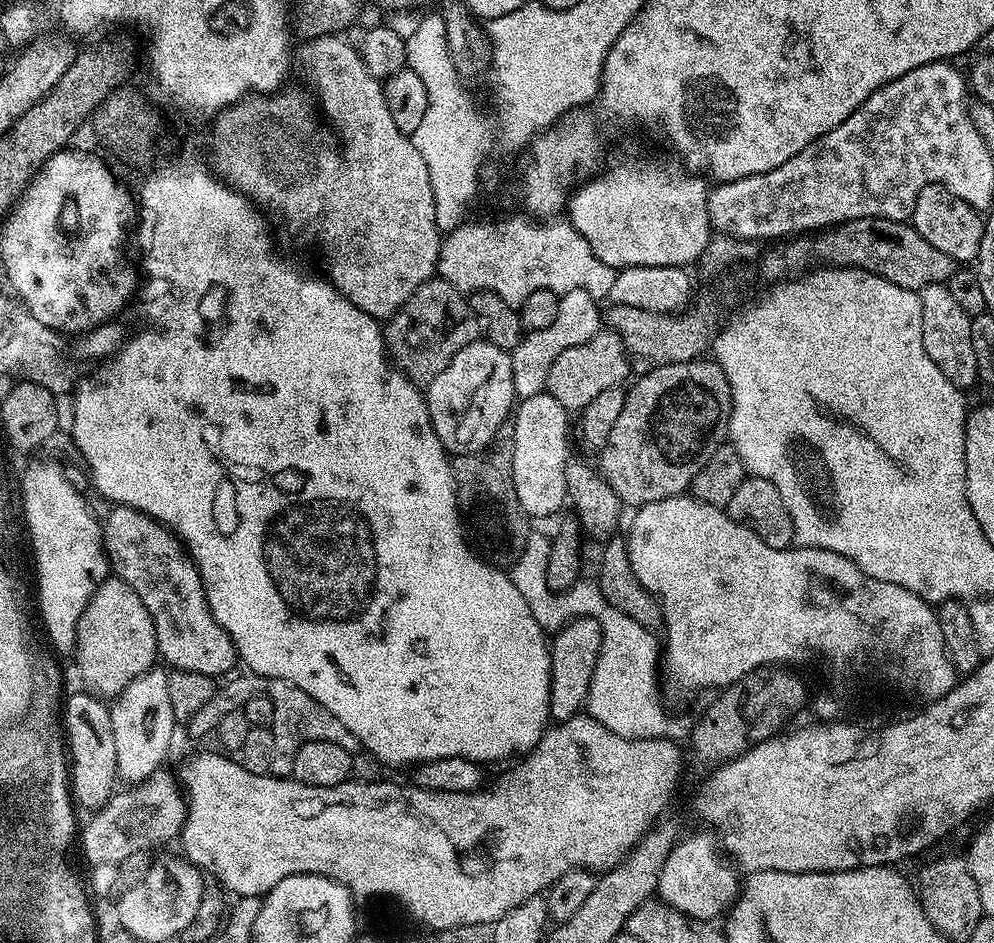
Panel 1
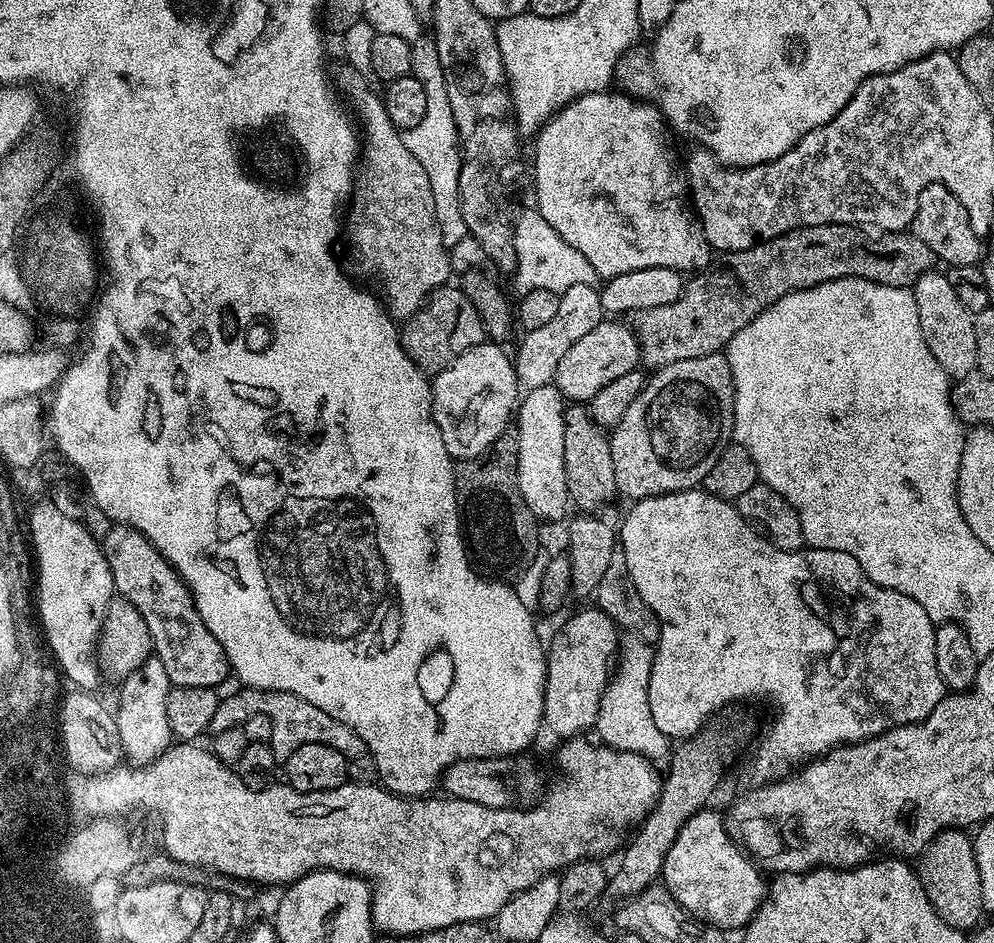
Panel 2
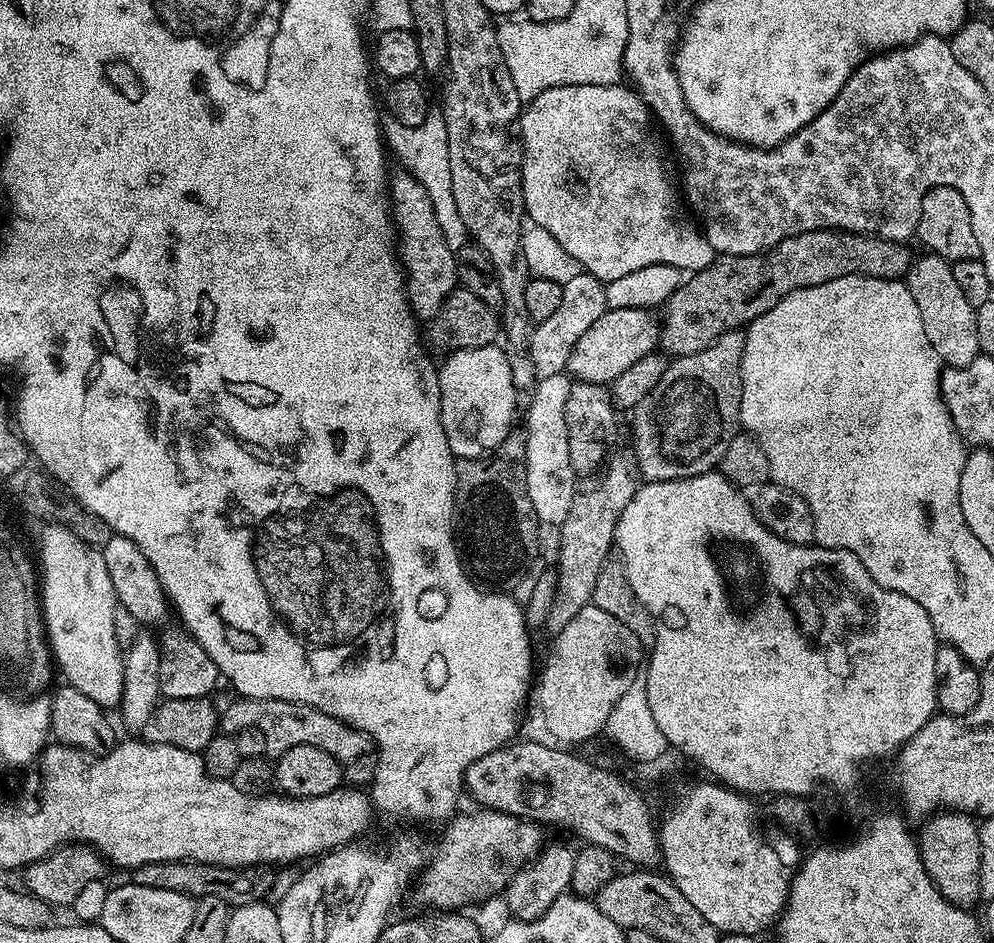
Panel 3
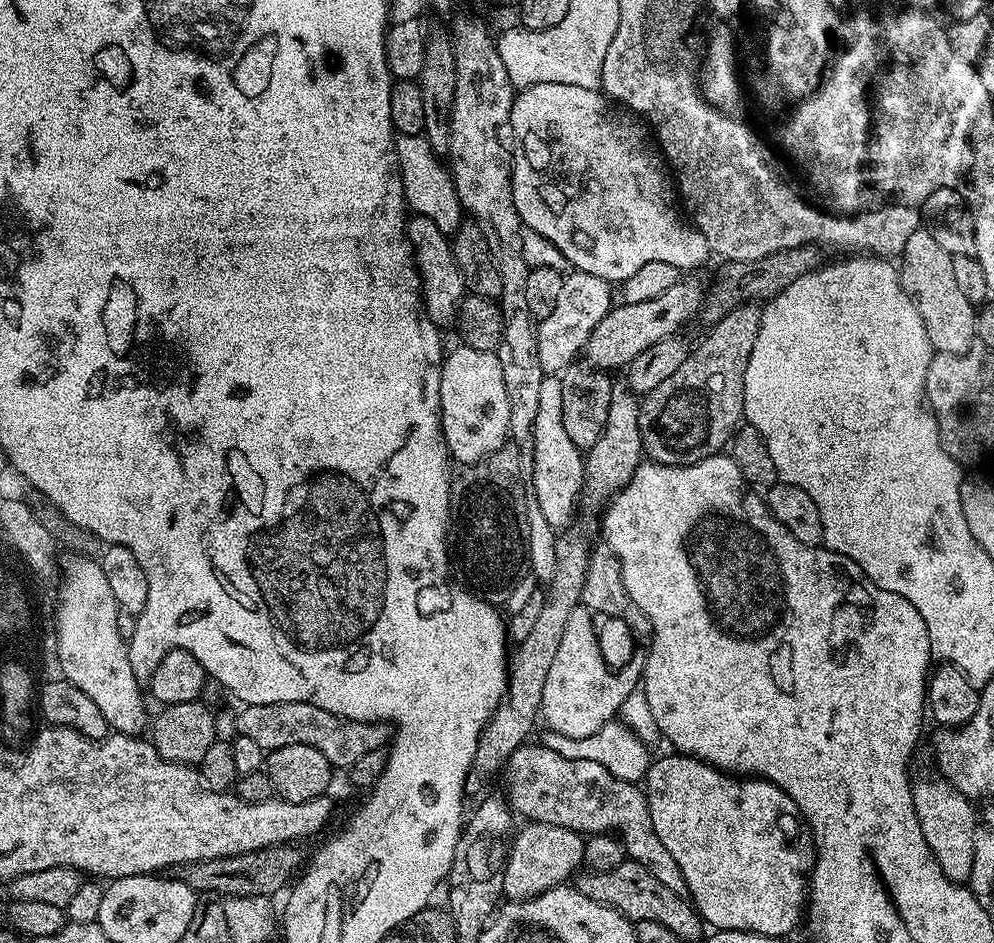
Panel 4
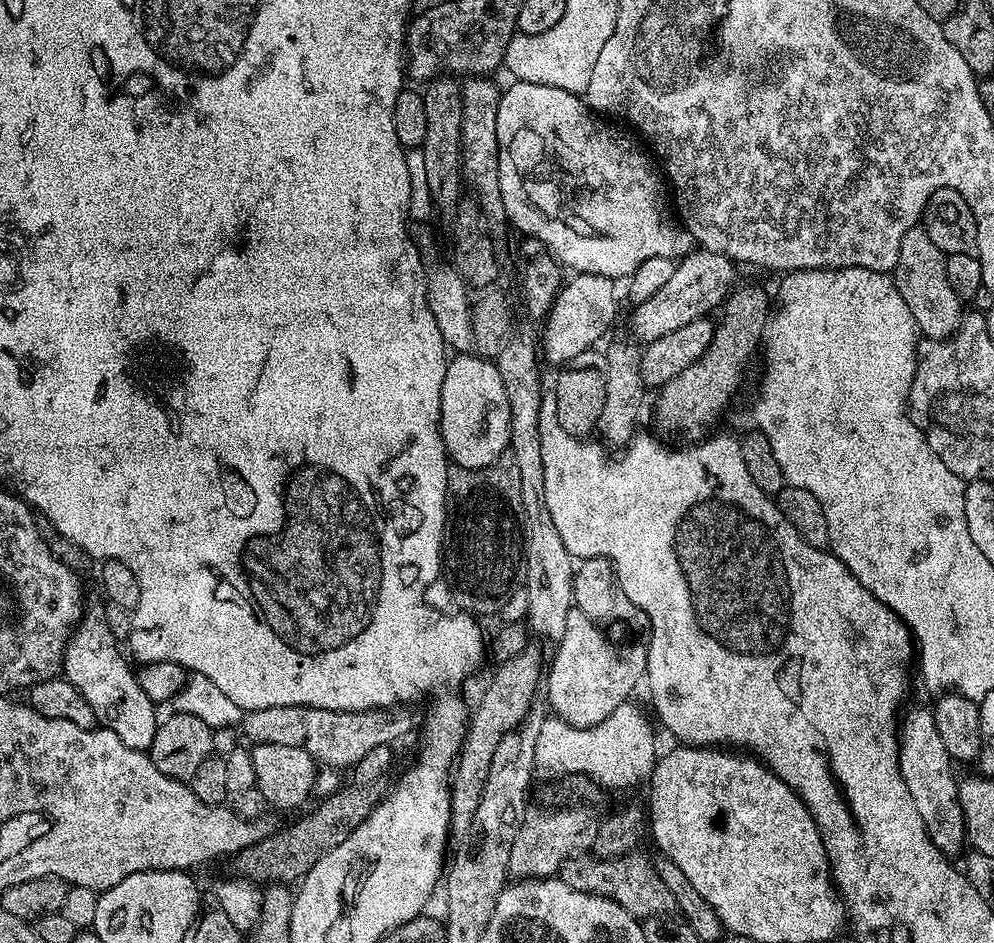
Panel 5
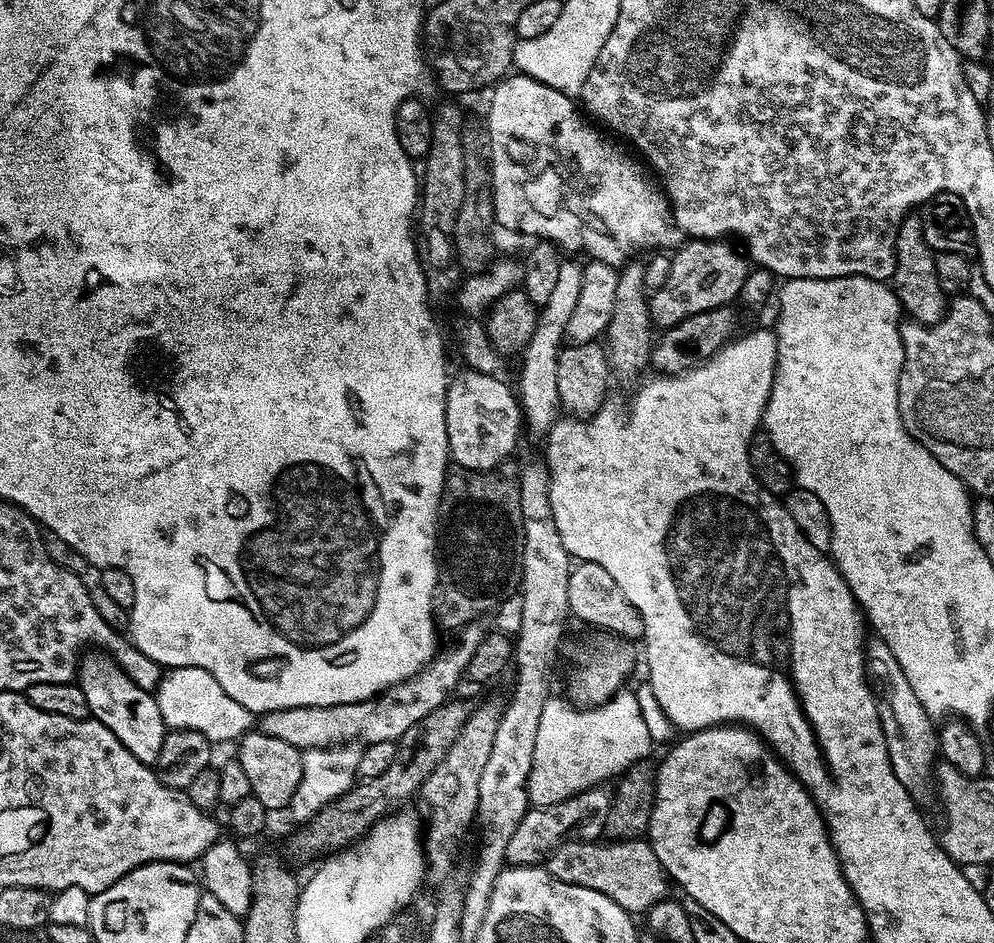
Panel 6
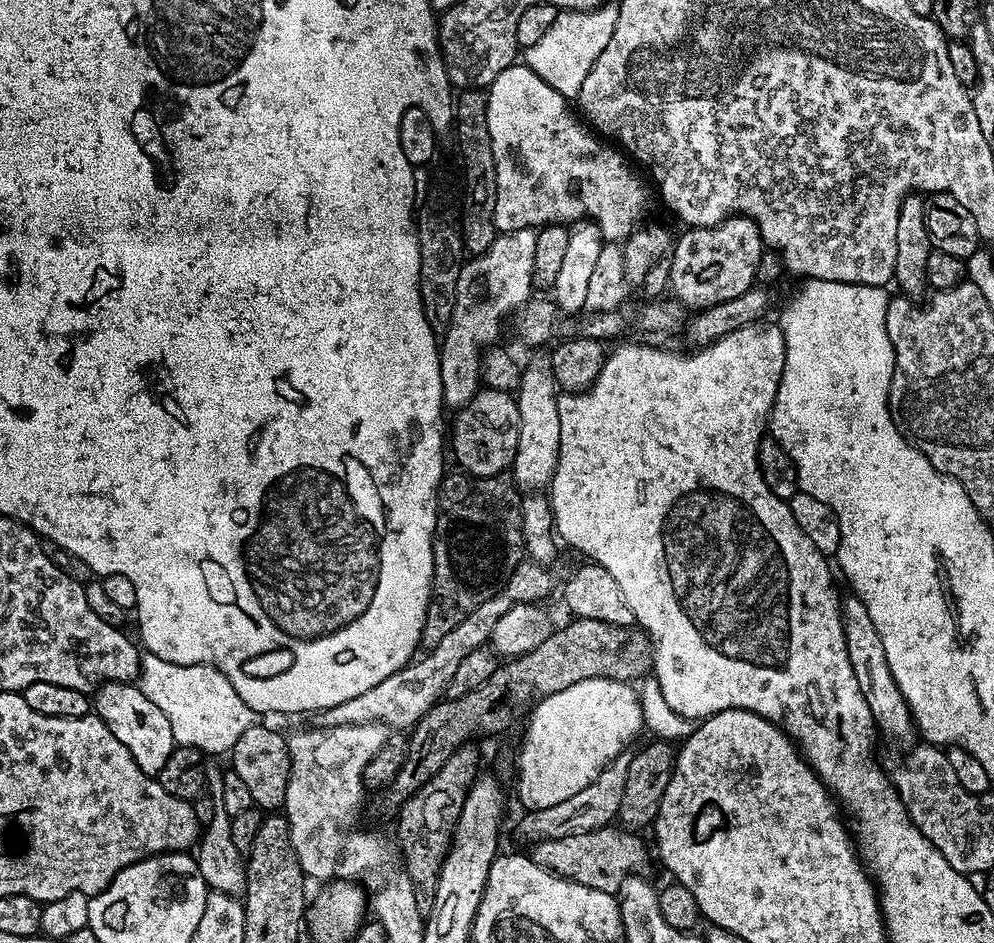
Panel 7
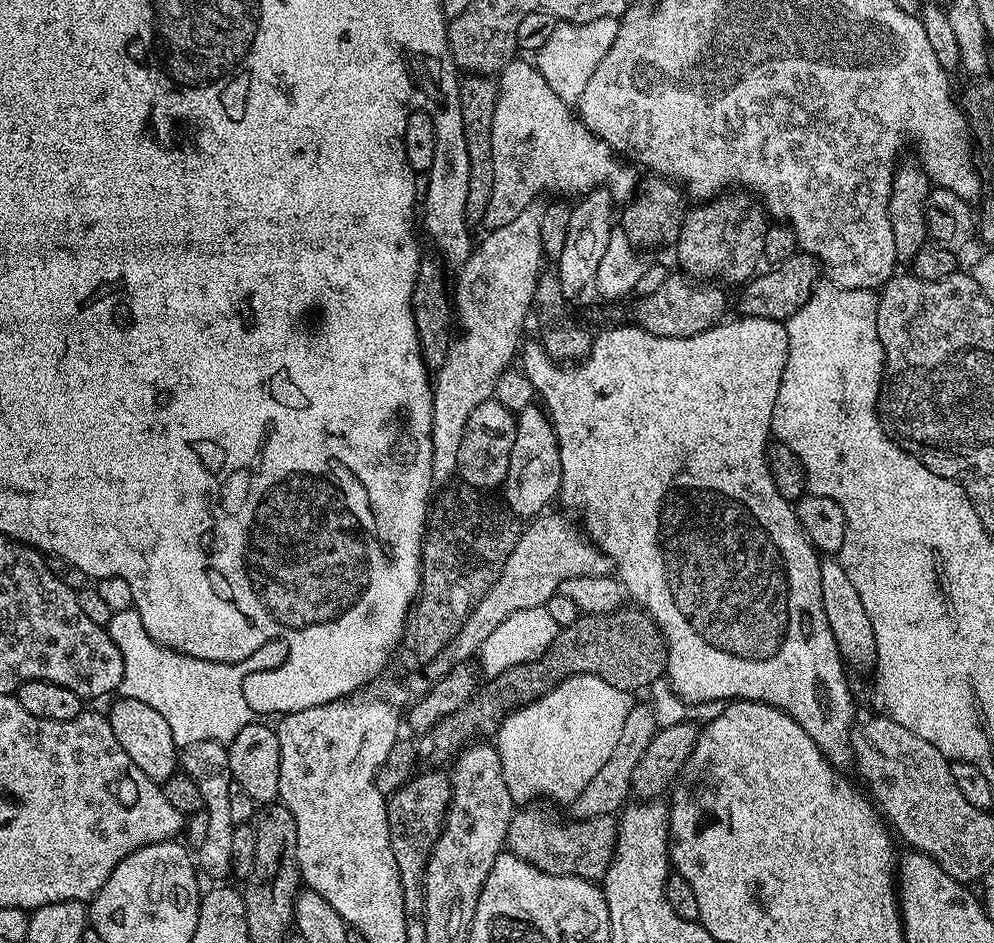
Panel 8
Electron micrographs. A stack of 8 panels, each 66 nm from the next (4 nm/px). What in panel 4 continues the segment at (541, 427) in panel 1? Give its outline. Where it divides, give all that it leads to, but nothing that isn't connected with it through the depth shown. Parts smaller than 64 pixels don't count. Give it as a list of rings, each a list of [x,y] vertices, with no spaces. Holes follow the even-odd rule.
[[[561,427],[556,432],[537,430],[534,434],[534,462],[530,473],[530,492],[536,497],[538,510],[557,530],[564,530],[576,512],[582,496],[582,452],[570,442],[570,434]]]

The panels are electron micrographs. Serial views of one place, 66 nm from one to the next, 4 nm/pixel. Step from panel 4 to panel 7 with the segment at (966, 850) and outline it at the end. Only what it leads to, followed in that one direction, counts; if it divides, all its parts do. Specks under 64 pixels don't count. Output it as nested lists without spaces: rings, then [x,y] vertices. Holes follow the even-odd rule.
[[[854,594],[843,597],[840,613],[844,619],[850,666],[854,666],[854,678],[858,678],[858,690],[862,690],[866,706],[870,706],[872,721],[883,735],[885,732],[896,740],[910,739],[914,736],[912,711],[908,709],[906,698],[902,698],[902,690],[898,690],[898,682],[894,682],[894,674],[890,674],[886,649],[882,647],[882,638],[878,638],[878,630],[874,630],[874,618],[870,618],[866,606],[862,606],[862,602]]]

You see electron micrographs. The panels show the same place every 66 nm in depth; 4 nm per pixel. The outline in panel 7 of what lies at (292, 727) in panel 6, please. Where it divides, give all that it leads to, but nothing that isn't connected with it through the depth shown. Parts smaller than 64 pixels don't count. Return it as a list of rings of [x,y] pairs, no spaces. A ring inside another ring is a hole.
[[[522,562],[489,600],[470,610],[470,614],[466,614],[466,618],[462,618],[462,622],[458,622],[458,626],[454,626],[454,630],[450,630],[450,634],[446,634],[446,638],[429,651],[432,652],[429,656],[413,659],[402,670],[390,674],[390,678],[378,682],[378,686],[366,690],[366,694],[350,698],[350,702],[327,705],[319,713],[319,723],[326,728],[347,724],[382,724],[389,730],[415,728],[418,721],[447,693],[450,678],[454,678],[454,670],[458,670],[462,658],[466,658],[470,650],[478,650],[491,641],[494,626],[498,626],[498,618],[502,618],[506,610],[510,610],[513,604],[536,604],[543,596],[551,594],[552,576],[548,570],[542,564]]]

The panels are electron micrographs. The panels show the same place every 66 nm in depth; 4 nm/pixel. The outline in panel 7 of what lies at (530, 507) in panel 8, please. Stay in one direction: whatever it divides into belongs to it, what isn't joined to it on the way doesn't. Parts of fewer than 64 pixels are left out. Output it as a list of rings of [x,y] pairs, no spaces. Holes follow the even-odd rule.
[[[536,356],[527,365],[523,365],[520,374],[520,387],[515,393],[518,406],[518,450],[512,459],[511,479],[517,489],[528,494],[536,494],[547,489],[552,482],[552,475],[558,466],[562,422],[558,418],[558,385],[552,373],[552,357]]]

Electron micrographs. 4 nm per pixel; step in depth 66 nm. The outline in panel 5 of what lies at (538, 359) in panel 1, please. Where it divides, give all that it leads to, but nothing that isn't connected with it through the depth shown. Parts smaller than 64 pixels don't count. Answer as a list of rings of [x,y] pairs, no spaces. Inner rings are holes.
[[[577,272],[561,288],[552,308],[552,315],[547,317],[542,328],[542,356],[555,366],[563,366],[570,358],[589,351],[600,340],[600,335],[616,320],[616,288],[610,277],[594,273]]]

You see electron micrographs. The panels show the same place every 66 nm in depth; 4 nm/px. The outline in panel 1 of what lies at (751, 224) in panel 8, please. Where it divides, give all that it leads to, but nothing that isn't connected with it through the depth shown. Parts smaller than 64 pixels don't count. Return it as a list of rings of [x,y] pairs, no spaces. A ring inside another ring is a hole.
[[[601,330],[590,338],[590,342],[582,342],[582,346],[570,346],[570,350],[562,350],[558,358],[554,358],[554,366],[550,366],[547,391],[572,414],[579,413],[602,390],[621,387],[624,379],[630,376],[630,357],[624,350],[624,340],[617,332]]]

